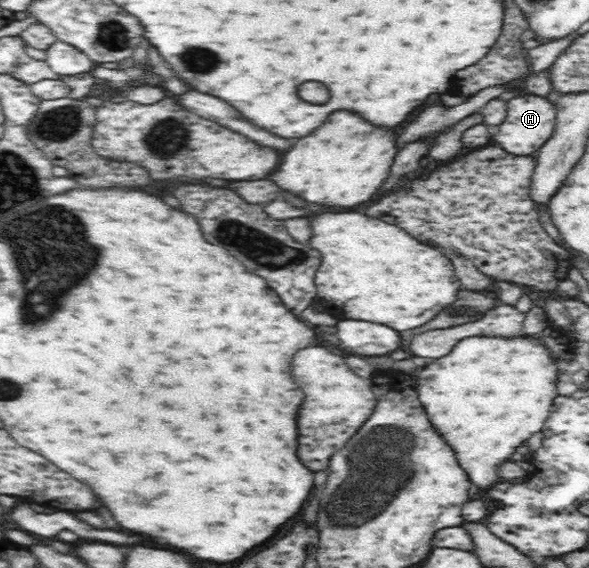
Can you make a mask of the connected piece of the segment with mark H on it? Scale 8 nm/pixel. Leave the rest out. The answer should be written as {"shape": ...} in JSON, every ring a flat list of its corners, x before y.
{"shape":[[522,94,507,100,506,120,493,129,494,140,508,154,529,156,539,150,554,133,557,121,557,105,545,96]]}

